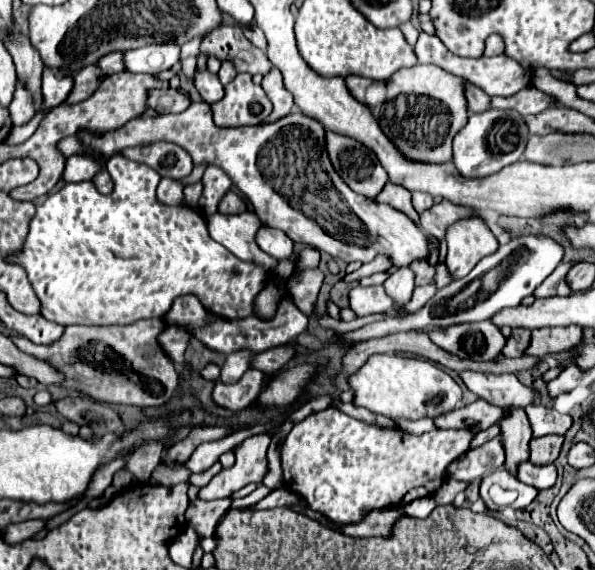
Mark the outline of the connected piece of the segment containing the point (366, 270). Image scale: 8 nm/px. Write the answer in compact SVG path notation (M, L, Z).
M375 258L373 262L369 264L363 264L359 270L355 270L350 274L346 274L343 278L347 283L350 283L351 280L361 280L369 274L375 274L375 272L387 272L391 266L389 266L389 260L387 258Z

